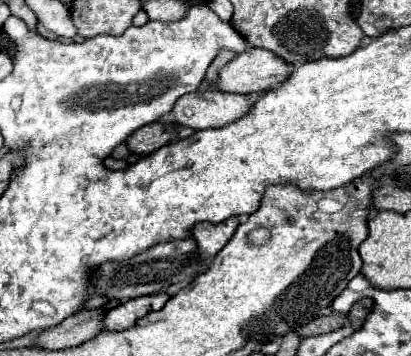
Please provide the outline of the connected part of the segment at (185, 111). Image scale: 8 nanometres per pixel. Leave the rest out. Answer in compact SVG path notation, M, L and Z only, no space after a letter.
M214 89L194 91L176 101L172 109L172 119L176 115L176 123L184 127L200 129L218 129L226 123L232 123L244 117L250 107L256 103L258 95L254 93L222 93Z

